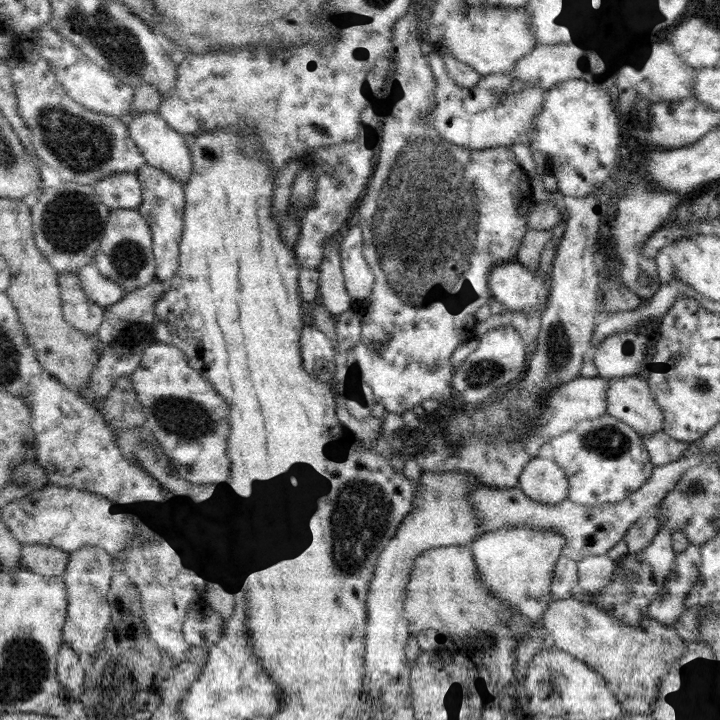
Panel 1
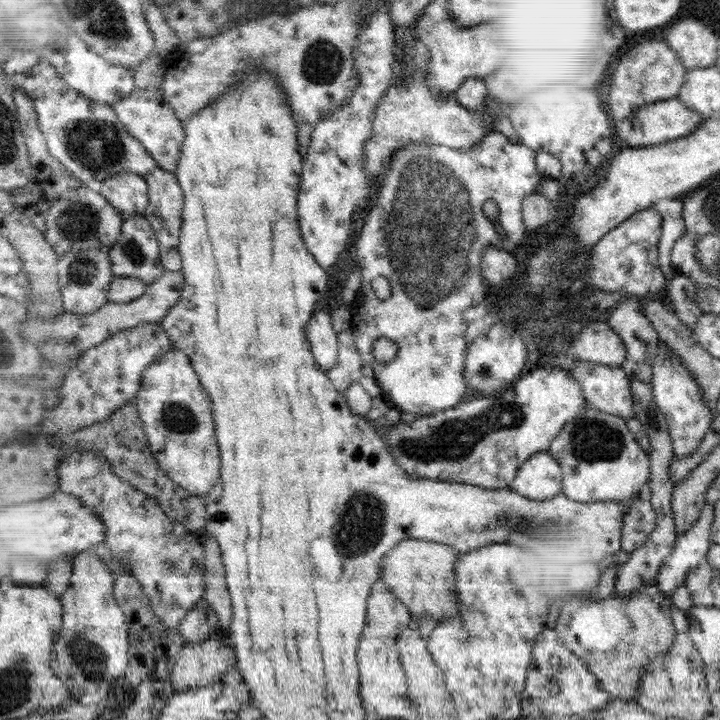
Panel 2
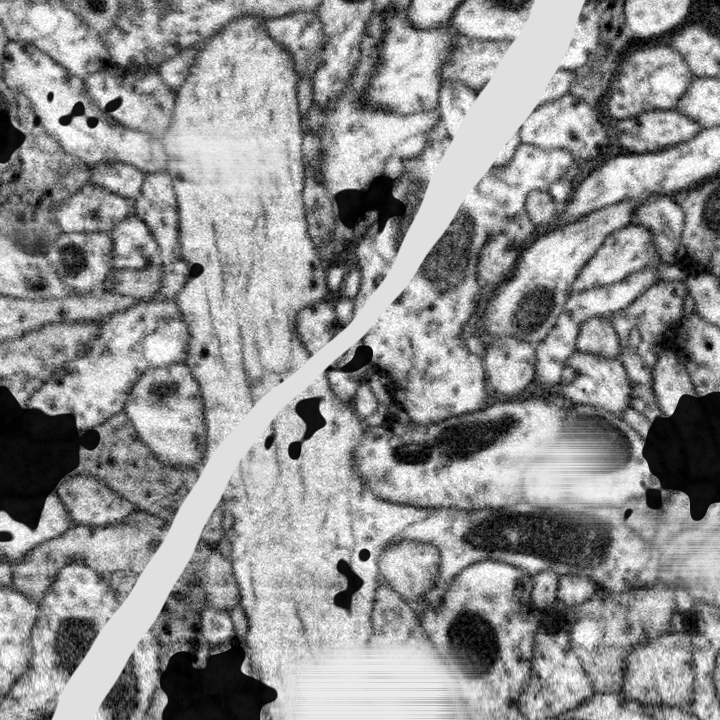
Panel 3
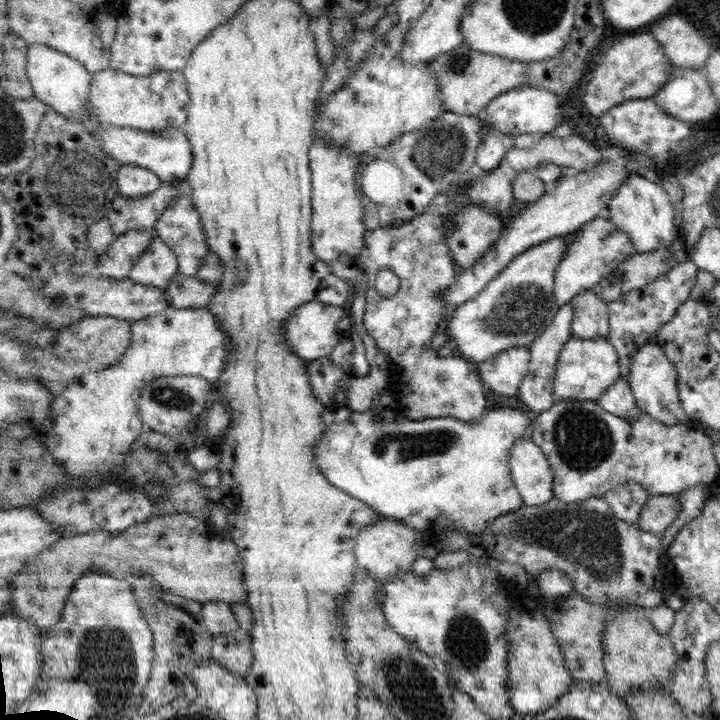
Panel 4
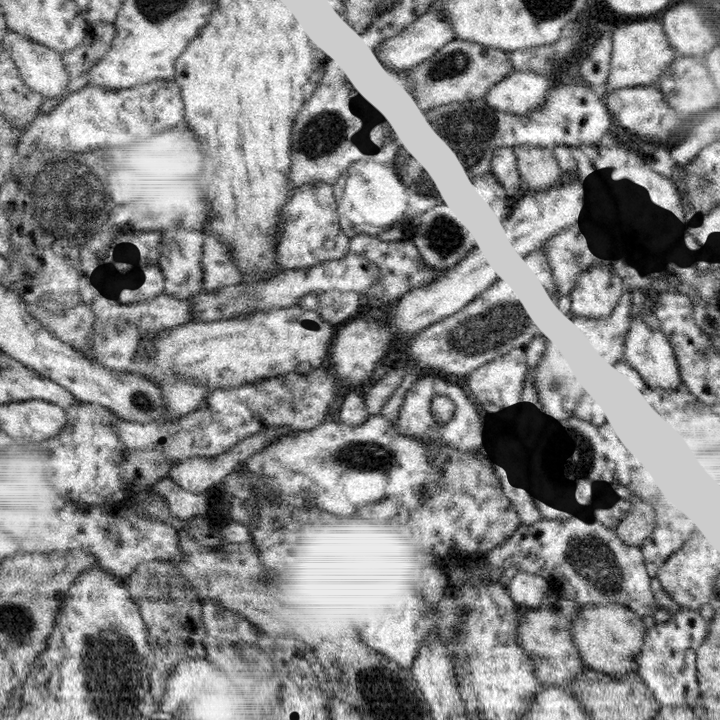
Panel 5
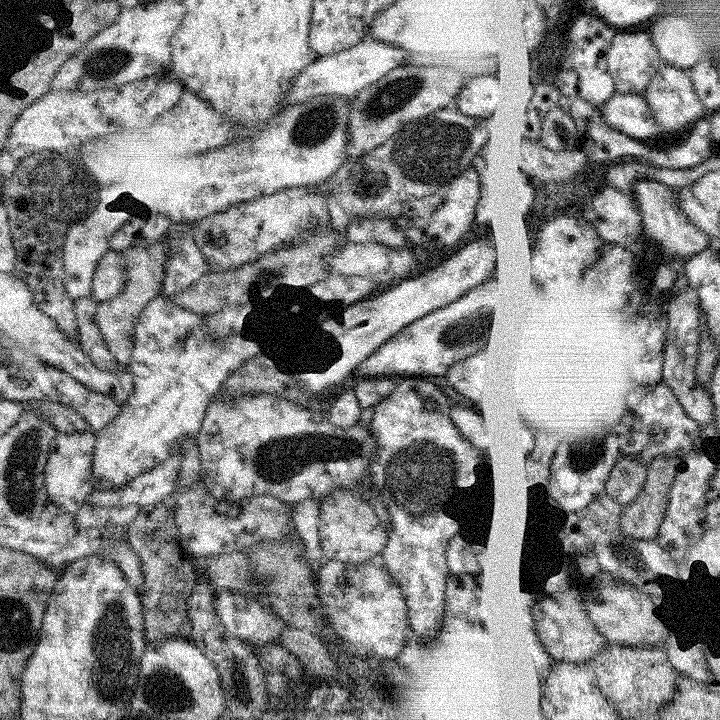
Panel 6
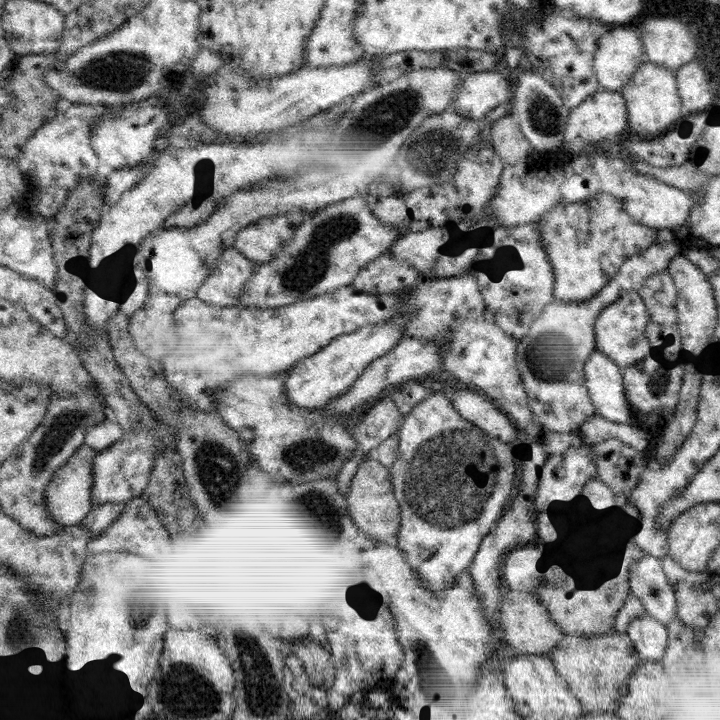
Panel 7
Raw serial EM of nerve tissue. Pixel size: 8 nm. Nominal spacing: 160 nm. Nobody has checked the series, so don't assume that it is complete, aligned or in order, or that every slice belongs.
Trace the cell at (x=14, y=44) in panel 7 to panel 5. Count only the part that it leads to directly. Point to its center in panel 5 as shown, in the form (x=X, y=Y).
(x=44, y=69)

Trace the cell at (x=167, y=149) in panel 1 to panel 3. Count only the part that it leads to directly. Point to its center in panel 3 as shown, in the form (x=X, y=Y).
(x=140, y=99)

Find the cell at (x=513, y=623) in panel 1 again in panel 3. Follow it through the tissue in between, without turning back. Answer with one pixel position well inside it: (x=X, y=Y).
(x=413, y=568)

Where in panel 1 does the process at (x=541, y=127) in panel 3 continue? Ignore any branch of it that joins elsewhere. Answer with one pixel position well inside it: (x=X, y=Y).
(x=578, y=132)

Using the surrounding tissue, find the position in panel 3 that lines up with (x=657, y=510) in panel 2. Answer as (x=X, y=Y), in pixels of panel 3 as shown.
(x=665, y=516)

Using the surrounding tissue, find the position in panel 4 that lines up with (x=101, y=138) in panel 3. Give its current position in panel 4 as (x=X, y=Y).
(x=116, y=148)

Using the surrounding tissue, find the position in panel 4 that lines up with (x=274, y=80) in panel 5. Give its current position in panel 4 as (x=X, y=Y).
(x=287, y=68)

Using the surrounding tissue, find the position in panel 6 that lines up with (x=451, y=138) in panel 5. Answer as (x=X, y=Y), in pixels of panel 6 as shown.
(x=426, y=148)

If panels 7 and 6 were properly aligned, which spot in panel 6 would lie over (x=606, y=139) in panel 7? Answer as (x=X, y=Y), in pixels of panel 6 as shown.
(x=621, y=139)

